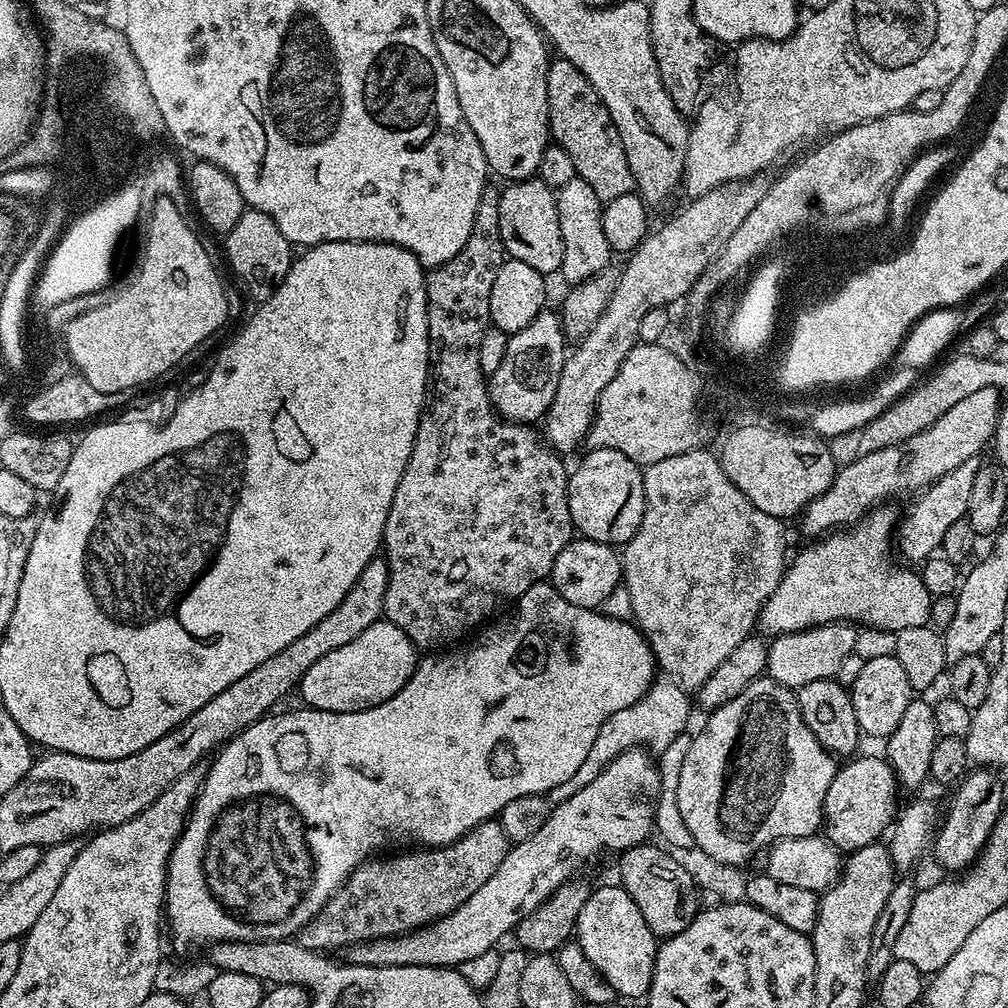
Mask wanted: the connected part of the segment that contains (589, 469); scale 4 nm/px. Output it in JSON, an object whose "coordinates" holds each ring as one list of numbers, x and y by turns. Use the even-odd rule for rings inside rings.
{"coordinates":[[593,448,585,451,580,465,571,469,568,478,568,501,572,527,583,539,623,546,638,530,644,513,644,473,641,465,634,463,626,454,613,448]]}

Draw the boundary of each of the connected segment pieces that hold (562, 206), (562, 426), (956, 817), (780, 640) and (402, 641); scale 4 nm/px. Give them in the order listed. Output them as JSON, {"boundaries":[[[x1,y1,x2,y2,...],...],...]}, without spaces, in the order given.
{"boundaries":[[[582,179,566,182,556,192,558,206,558,226,562,226,562,266,559,275,564,276,565,285,581,284,605,271,614,259,610,242,602,234,602,201,594,194,592,187]],[[761,174,745,180,735,180,689,199,687,201,689,204,673,220,666,221,657,232,656,229,649,231,645,240,625,259,628,261,625,262,624,269,619,269,614,294,610,294,610,302,606,302,606,310,602,310,595,326,569,351,564,360,562,378,558,378,558,394,554,394,554,402,542,421,543,439,557,452,567,454,587,441,588,431,596,416,598,398,602,390,610,386,610,378,618,374,626,354,630,354,632,347,640,340,638,326,642,326,642,318,649,310,668,308,675,300,680,300,683,296,685,299,691,293,698,278,706,270,706,266,710,266,710,262,719,254,722,246,730,242,730,234,734,234,734,230,738,230,738,226,746,222,746,214,750,214,750,210,754,210,754,206,758,206,758,202,766,198,770,183,769,177,766,177,767,175]],[[988,766,977,767,969,771,955,789,957,792,948,806,948,817,945,818,944,825,942,820,930,845,931,855,936,855,937,862,948,874,958,874,971,869,988,842,994,822,1000,817,1001,812,1005,811,1004,784,996,772,999,771]],[[841,622,775,637,768,645,767,679,793,690,810,686,810,682,833,679,839,673,844,659,853,655,856,633,857,629,851,623]],[[381,618,374,626,362,630,354,642,330,650,326,658,318,658,300,680,298,693,309,708,327,712,361,712,370,710,398,694,406,686,418,663,416,645,390,621]]]}

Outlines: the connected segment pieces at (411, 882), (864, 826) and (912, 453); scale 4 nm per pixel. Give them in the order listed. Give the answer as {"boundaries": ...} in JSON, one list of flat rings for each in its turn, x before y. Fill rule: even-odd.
{"boundaries":[[[493,818,482,822,477,828,444,848,404,850,399,854,385,855,383,858,369,858,348,875,348,881,329,898,322,911,298,933,298,943,304,950,332,954,335,953,335,948,347,950,351,944,401,936,415,928,433,924,438,918,449,916,455,908,462,906,466,898,474,894,474,890,486,886,486,881,494,874,494,870,502,866,502,858,506,858,509,847,506,830,502,830,499,819]],[[883,755,859,756,837,767,834,782,830,782,830,790,826,790,824,803,822,835,844,854,877,843,889,831,898,815,898,781,891,764]],[[989,387,977,390,974,394,967,395,966,398,955,403,932,426,922,430,921,433,906,438,900,444,888,445,882,450,860,456,856,461,843,465,837,471,831,486,818,498,814,498,814,502,810,502,804,507,798,520,801,530,808,535,808,538,820,538,833,530,847,529,849,526,857,524,859,520,863,520,873,508,891,501,888,500,891,496,904,496,907,492,919,493,938,478,942,478,942,474,950,474,950,470,954,470,954,466,962,466,962,462,977,459,981,455,979,452,983,448,985,451,989,447,994,434,996,419,1002,407,1000,399,1002,396,997,389]]]}

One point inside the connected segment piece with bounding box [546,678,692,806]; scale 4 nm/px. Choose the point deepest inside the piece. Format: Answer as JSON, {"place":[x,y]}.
{"place":[658,718]}

